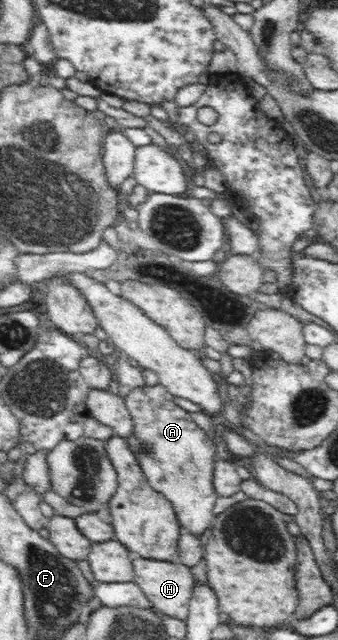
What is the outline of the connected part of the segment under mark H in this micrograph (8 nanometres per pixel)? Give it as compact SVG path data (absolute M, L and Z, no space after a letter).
M135 555L132 557L132 564L135 572L133 582L142 589L154 608L161 614L186 620L189 615L190 596L193 594L194 586L194 578L190 573L190 567L183 565L181 562L173 563Z

